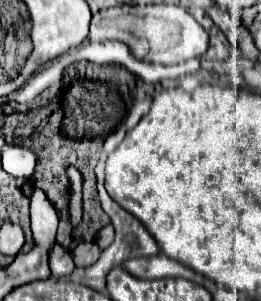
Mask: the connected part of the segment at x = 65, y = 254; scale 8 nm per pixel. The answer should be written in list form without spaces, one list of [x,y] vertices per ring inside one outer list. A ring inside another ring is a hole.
[[[54,242],[50,246],[50,270],[52,270],[52,278],[60,278],[60,276],[68,276],[74,270],[74,262],[68,250],[64,250],[58,242]]]

